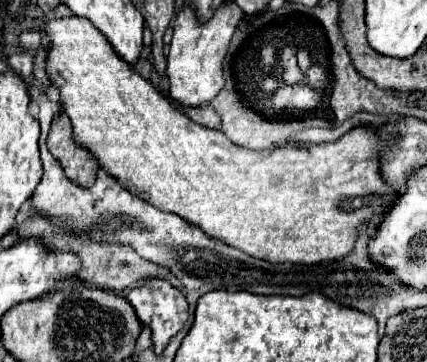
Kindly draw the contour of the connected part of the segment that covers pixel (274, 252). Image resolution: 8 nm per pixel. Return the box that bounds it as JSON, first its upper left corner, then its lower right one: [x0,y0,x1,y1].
[46,16,400,266]

